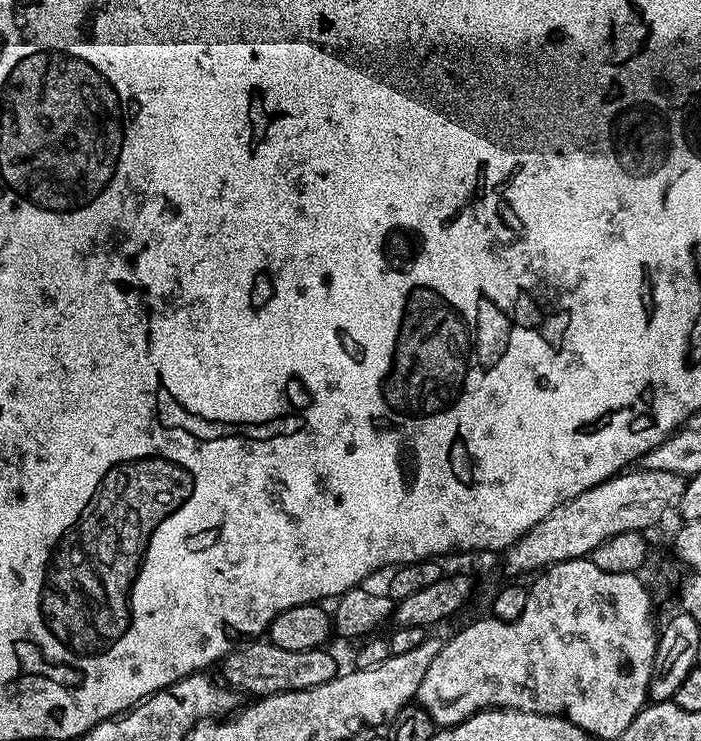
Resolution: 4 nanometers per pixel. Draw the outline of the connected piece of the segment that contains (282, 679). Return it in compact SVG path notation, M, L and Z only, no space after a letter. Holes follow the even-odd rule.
M244 642L233 647L219 665L223 683L236 689L237 693L249 692L249 697L263 698L279 692L310 690L330 682L338 674L336 660L328 653L327 647L314 650L282 650L271 642ZM264 643L264 644L260 644Z

